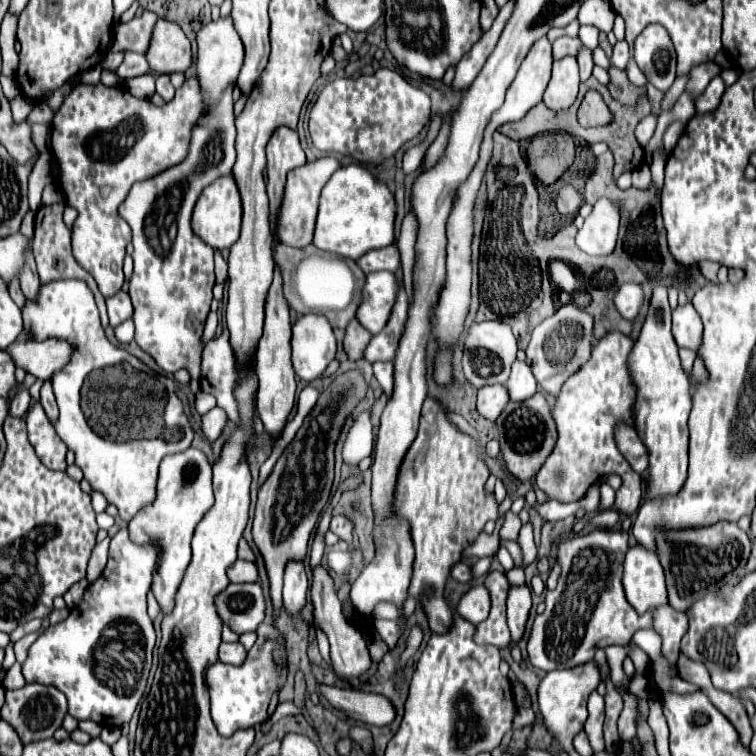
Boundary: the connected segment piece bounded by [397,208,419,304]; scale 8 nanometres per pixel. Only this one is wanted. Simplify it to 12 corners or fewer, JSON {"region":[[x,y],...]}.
{"region":[[409,208],[403,218],[397,246],[401,250],[403,286],[413,300],[417,222]]}

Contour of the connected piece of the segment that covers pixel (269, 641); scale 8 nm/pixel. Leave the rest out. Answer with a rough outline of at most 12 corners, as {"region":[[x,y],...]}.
{"region":[[265,620],[245,664],[215,662],[207,686],[221,736],[273,716],[279,690],[271,650],[285,636]]}

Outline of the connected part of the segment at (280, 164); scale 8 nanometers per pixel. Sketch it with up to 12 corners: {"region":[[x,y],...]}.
{"region":[[279,128],[267,144],[267,194],[273,242],[289,170],[303,166],[295,130]]}

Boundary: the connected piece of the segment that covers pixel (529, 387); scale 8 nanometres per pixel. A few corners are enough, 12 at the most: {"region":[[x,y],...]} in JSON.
{"region":[[527,362],[513,364],[507,382],[511,400],[527,400],[537,392]]}

